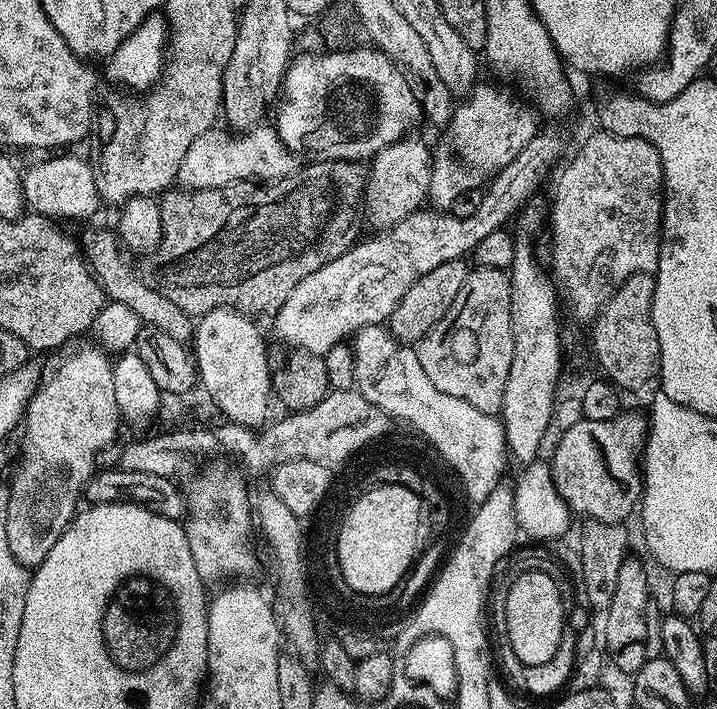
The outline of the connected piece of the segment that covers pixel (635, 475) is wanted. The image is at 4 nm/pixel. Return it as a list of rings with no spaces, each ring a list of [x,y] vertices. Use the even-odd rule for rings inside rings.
[[[621,411],[609,421],[590,421],[579,419],[572,421],[559,433],[556,449],[552,452],[550,467],[552,481],[569,509],[588,520],[597,520],[607,524],[624,524],[627,516],[637,511],[642,500],[642,460],[644,441],[648,438],[648,416],[640,412]]]

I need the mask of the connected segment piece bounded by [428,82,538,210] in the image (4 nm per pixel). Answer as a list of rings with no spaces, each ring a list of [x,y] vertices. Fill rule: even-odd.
[[[477,83],[472,91],[455,105],[450,123],[447,125],[448,148],[436,148],[432,158],[432,178],[428,200],[436,210],[451,209],[454,198],[471,188],[480,188],[491,181],[514,158],[530,138],[538,131],[538,112],[531,103],[515,100],[504,88],[496,84]]]

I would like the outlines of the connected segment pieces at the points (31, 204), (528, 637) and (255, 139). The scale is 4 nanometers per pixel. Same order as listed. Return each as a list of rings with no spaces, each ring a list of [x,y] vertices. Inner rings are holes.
[[[52,154],[49,160],[40,160],[23,169],[24,203],[35,215],[47,216],[56,222],[88,220],[102,201],[96,189],[96,174],[91,163],[68,154]]]
[[[542,572],[524,573],[520,578],[513,581],[508,588],[505,598],[505,616],[502,625],[508,631],[508,644],[516,655],[517,665],[520,666],[542,666],[542,662],[550,662],[558,650],[558,642],[562,642],[562,630],[566,623],[566,605],[558,594],[558,586],[550,574]]]
[[[261,124],[237,134],[226,132],[213,126],[210,131],[206,131],[194,140],[182,160],[182,165],[179,166],[177,183],[183,189],[192,191],[221,188],[244,180],[271,182],[281,180],[297,171],[297,155],[281,142],[275,127]]]

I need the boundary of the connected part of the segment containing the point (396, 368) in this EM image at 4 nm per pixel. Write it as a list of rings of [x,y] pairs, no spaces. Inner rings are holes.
[[[384,324],[361,328],[351,337],[350,345],[356,366],[355,391],[361,392],[371,404],[411,417],[463,472],[472,496],[486,496],[500,475],[504,447],[508,445],[501,417],[482,414],[482,410],[470,406],[470,402],[462,402],[462,398],[454,398],[454,394],[442,394],[442,390],[430,382],[426,370],[422,370],[416,348],[397,340]]]

